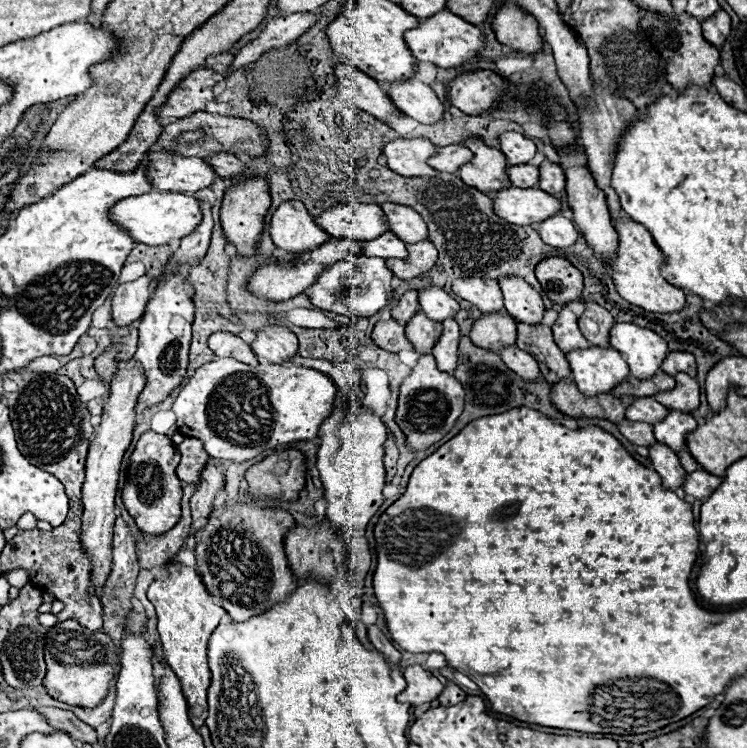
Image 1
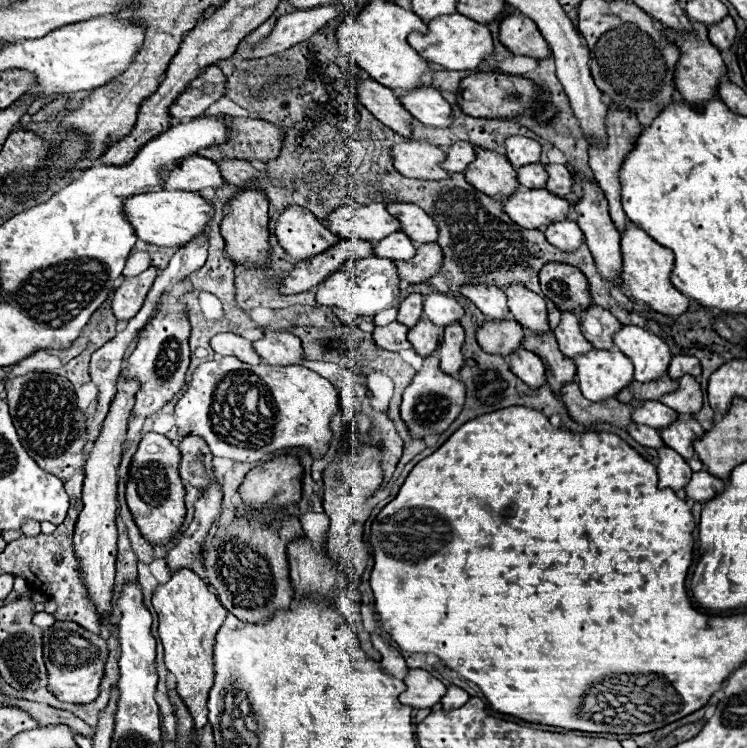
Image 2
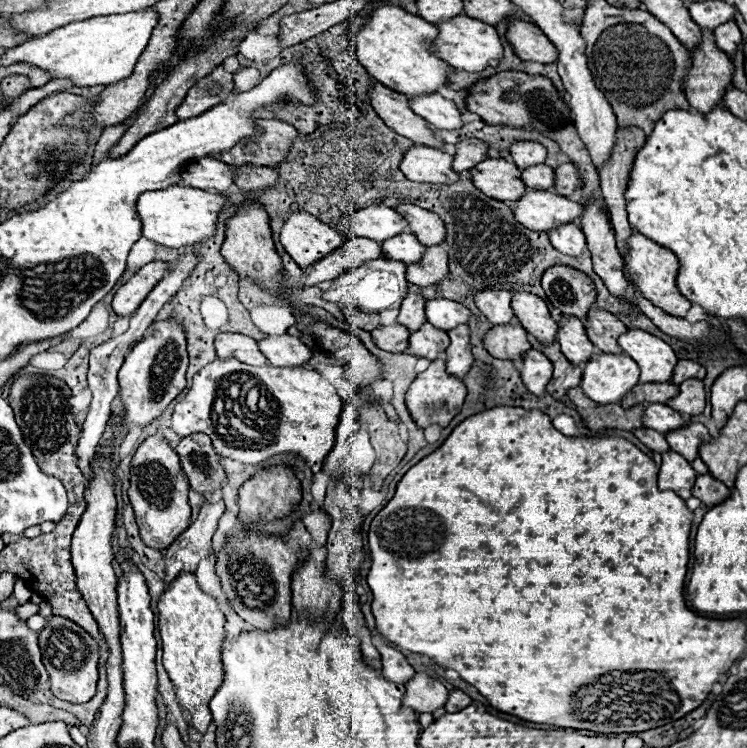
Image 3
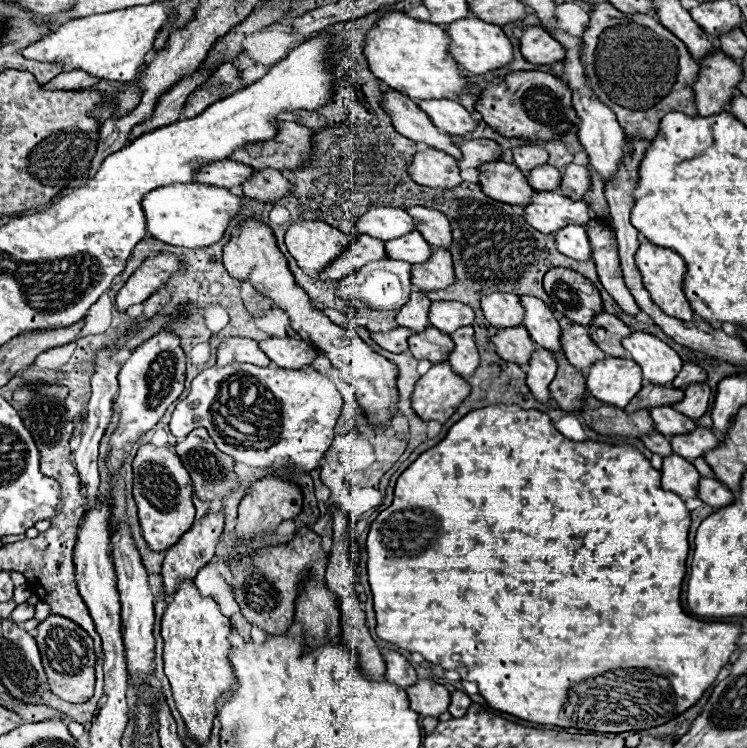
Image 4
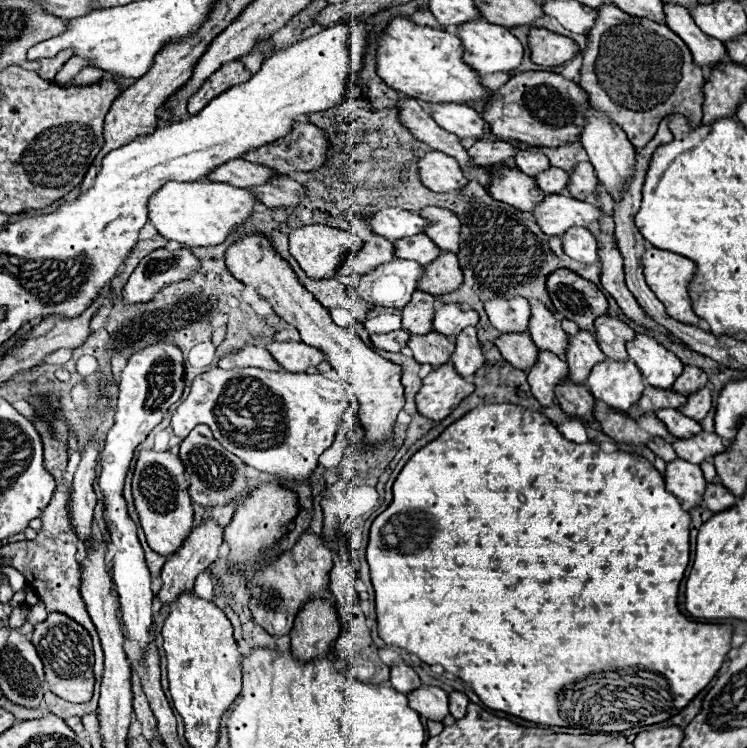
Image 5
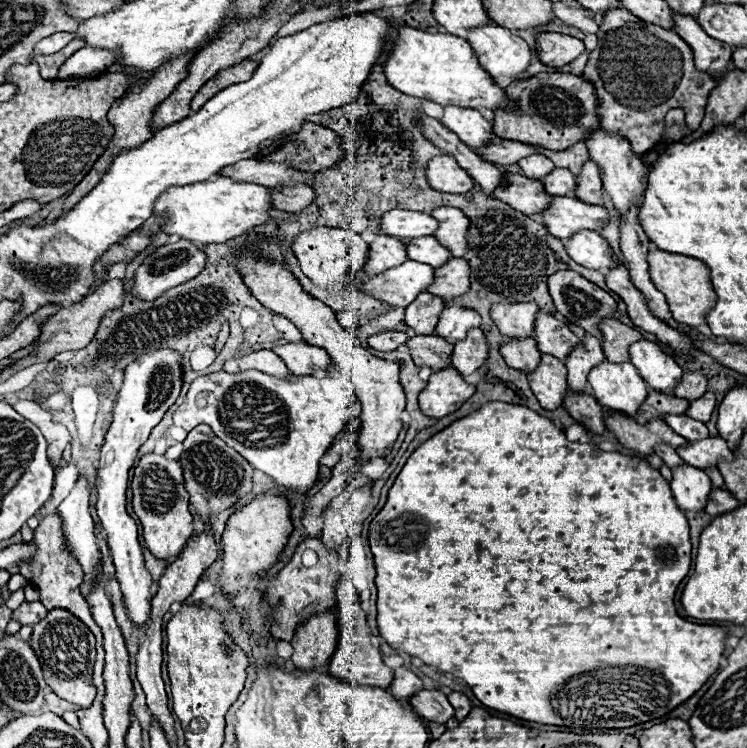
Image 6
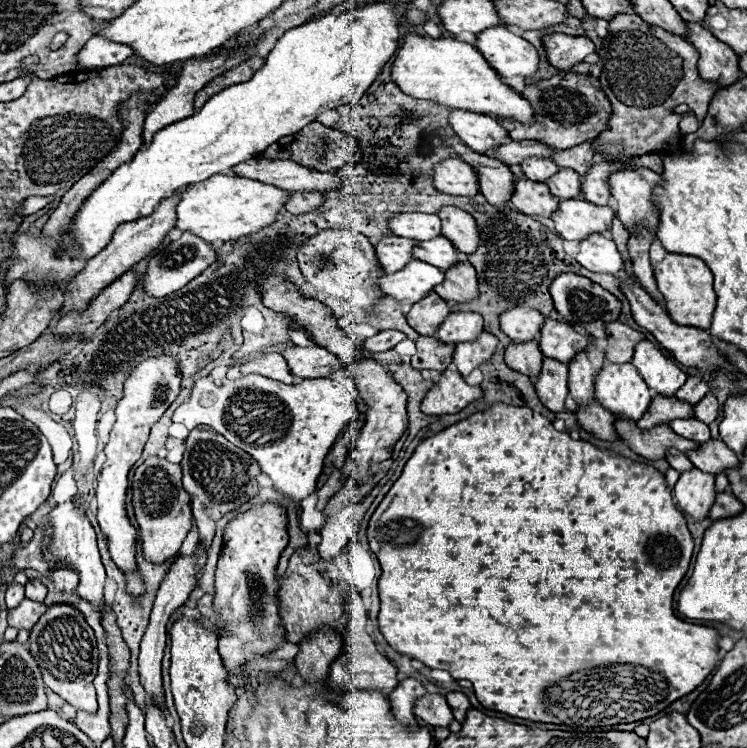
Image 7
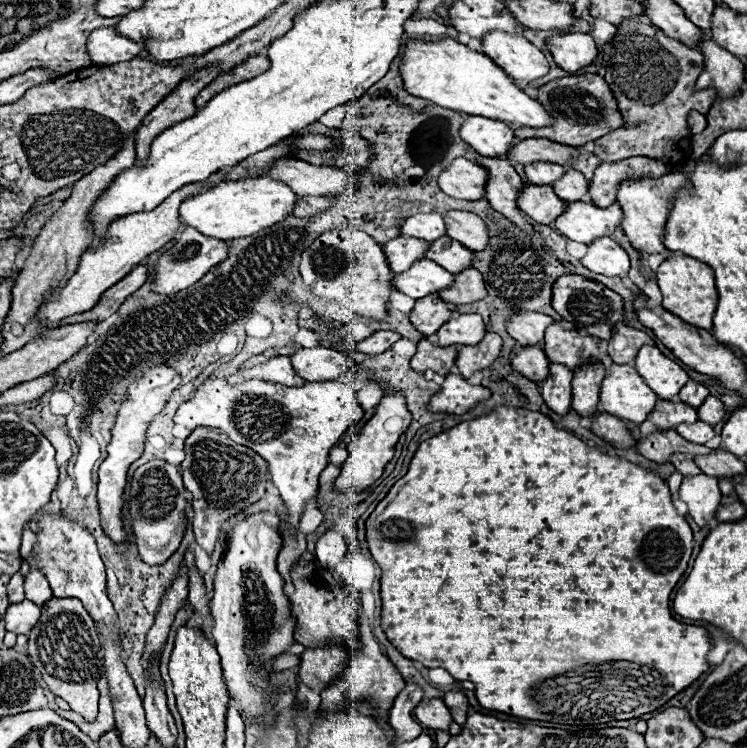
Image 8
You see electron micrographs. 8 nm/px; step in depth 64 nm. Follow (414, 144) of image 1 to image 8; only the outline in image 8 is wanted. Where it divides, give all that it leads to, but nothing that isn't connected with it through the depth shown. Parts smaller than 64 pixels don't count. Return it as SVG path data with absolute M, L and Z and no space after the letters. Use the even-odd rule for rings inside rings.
M458 158L440 174L440 188L460 200L474 200L474 198L484 198L486 192L486 182L488 182L488 170L476 162L470 162L466 158Z

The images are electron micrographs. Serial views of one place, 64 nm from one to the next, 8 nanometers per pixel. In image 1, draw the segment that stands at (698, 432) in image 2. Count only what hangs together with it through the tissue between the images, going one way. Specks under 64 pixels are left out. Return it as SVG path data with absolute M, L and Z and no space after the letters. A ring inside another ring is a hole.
M670 410L662 422L654 424L654 434L658 442L670 446L676 452L682 452L686 448L686 436L694 432L694 428L698 428L698 424L690 414Z

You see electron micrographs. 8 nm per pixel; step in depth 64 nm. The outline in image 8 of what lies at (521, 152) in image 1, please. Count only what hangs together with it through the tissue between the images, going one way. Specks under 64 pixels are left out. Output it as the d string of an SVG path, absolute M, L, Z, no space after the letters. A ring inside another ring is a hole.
M532 162L532 164L524 166L524 172L526 172L530 184L552 186L558 178L562 178L562 174L566 174L566 168L552 164L552 162Z

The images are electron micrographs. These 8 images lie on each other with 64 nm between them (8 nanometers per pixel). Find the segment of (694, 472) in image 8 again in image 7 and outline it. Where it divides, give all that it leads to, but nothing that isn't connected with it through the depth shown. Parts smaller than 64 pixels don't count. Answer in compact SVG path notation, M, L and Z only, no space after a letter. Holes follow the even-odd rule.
M670 448L670 450L668 450L666 460L668 460L668 462L670 462L670 466L672 466L672 468L676 468L678 472L686 472L686 470L694 468L694 464L686 458L686 454L682 454L680 450L674 450L674 448Z

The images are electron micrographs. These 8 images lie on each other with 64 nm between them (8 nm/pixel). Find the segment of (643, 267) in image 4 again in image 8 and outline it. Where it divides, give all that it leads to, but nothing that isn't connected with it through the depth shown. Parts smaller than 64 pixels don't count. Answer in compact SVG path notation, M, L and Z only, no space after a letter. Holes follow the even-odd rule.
M674 256L660 264L660 268L656 270L656 276L658 276L660 292L664 296L662 306L674 316L682 318L684 322L712 332L712 318L718 306L714 270L708 264L694 260L690 256Z

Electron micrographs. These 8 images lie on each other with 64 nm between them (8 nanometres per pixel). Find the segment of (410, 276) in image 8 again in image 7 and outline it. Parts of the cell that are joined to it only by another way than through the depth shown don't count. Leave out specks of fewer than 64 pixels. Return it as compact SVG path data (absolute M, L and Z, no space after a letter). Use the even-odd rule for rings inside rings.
M410 260L404 270L382 276L380 290L386 296L394 296L398 300L406 298L410 302L418 302L426 294L430 294L434 286L442 282L444 282L444 270L422 260Z

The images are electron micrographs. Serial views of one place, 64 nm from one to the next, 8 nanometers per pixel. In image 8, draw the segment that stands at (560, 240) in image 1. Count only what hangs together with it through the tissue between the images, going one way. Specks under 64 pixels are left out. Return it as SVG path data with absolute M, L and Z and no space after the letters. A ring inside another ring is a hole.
M598 238L598 242L592 242L582 258L582 264L588 270L604 276L622 276L630 270L630 258L626 250L620 248L620 244L612 238Z

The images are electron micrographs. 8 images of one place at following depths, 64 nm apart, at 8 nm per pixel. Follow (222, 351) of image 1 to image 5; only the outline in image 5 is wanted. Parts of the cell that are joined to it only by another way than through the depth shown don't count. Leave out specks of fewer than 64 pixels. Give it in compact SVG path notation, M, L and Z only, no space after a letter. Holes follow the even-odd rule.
M246 344L236 354L223 357L218 366L223 369L232 369L236 366L254 366L262 370L282 370L278 362L274 362L272 354L266 348L258 348L252 344Z

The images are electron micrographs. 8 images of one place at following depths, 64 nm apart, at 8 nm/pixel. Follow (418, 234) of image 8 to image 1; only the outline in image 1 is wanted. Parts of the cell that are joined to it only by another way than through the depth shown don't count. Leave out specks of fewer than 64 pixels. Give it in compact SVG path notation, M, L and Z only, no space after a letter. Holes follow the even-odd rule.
M346 202L332 206L316 218L318 226L322 226L332 238L354 238L354 240L370 240L378 238L378 234L386 234L390 230L388 218L382 214L378 204L360 204Z

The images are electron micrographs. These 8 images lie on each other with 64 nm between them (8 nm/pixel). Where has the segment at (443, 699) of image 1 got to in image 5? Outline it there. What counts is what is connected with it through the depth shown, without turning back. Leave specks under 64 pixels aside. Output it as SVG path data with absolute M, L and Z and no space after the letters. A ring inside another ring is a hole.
M452 692L450 694L450 714L454 718L464 718L464 714L468 710L468 704L470 704L470 700L468 700L466 694L462 694L462 692Z

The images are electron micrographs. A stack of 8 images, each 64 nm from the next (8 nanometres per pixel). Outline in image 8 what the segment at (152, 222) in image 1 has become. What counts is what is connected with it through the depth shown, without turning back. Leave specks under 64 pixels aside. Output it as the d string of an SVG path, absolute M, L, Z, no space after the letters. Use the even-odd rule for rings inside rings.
M246 178L220 182L208 192L192 196L180 206L180 220L188 226L198 228L202 234L218 240L234 240L256 234L264 228L270 228L282 222L286 216L292 216L292 208L298 202L298 194L290 190L280 180L274 178Z

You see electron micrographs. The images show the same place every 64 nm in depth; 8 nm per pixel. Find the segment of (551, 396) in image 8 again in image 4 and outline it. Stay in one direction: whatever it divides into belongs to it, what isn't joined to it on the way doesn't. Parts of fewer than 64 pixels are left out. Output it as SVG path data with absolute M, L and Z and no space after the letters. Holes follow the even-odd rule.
M540 348L532 354L530 366L526 372L526 384L538 402L546 404L550 400L548 386L554 380L556 372L558 372L558 364L556 364L556 358L552 352Z

